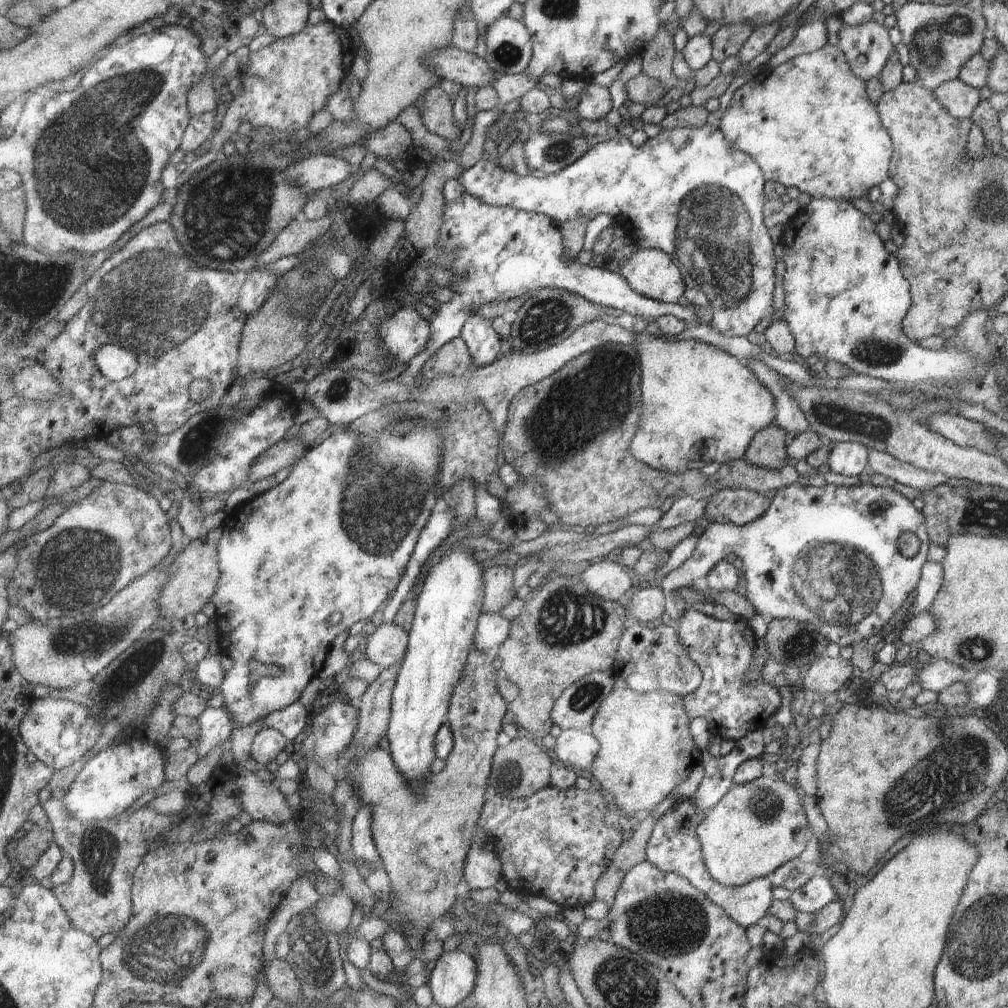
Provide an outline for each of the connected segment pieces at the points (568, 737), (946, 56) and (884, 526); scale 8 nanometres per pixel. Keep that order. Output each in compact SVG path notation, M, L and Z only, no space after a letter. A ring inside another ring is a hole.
M566 729L557 738L558 746L554 752L566 765L592 771L602 750L602 743L597 736L586 731Z
M906 1L902 7L894 12L898 28L902 33L902 43L909 50L912 68L916 70L922 85L929 91L938 86L958 78L962 64L976 53L980 53L984 42L986 21L984 16L964 3L952 2L947 5L933 3L919 3Z
M794 483L778 489L774 498L769 501L768 510L760 518L754 520L754 522L750 522L744 526L733 525L732 523L709 523L707 529L700 532L694 548L694 556L682 568L678 568L678 570L666 576L661 583L661 587L668 594L678 594L679 590L684 587L692 588L698 582L704 580L714 566L722 562L728 554L734 553L738 558L738 565L744 570L747 582L746 588L741 593L760 616L770 615L774 620L794 619L798 622L806 622L806 624L814 626L814 630L818 630L829 642L834 642L834 644L838 644L840 647L850 646L880 633L882 628L903 606L909 594L917 589L922 567L927 561L926 555L929 546L927 528L928 525L923 513L914 507L914 504L912 504L912 501L908 497L890 487L884 487L881 484L875 486L871 483L860 484L860 486L844 486L828 483L821 487ZM903 532L914 532L918 536L918 540L920 540L920 548L914 558L906 558L898 550L898 538Z

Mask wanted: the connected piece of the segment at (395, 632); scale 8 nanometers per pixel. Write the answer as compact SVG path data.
M396 622L382 623L368 636L367 654L376 664L385 667L396 666L408 654L410 633Z

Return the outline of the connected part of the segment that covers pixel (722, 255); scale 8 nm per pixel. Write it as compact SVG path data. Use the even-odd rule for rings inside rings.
M707 123L698 128L680 127L674 130L662 130L659 135L652 137L641 147L636 146L630 140L630 137L626 138L626 136L622 136L619 138L616 136L615 139L595 143L588 154L585 154L584 157L562 170L562 172L546 175L542 178L530 174L524 177L514 171L506 171L494 161L488 160L487 156L485 156L473 167L464 172L459 179L466 186L466 193L470 193L472 196L476 196L476 198L482 198L484 202L489 202L496 206L511 206L512 208L518 208L518 210L546 214L546 216L550 216L559 226L563 226L570 221L578 220L580 216L590 216L592 219L602 214L614 216L619 225L624 228L630 238L640 248L663 250L670 254L670 256L673 256L681 267L684 278L686 279L687 298L695 308L702 306L702 308L708 308L712 312L712 321L709 322L709 325L715 330L718 330L720 334L724 334L724 336L747 336L759 322L762 322L763 318L773 316L774 310L772 305L774 300L772 299L772 292L774 292L774 287L776 286L774 269L777 260L773 251L774 244L770 236L768 236L768 229L764 226L763 210L764 204L767 201L766 194L764 194L764 185L767 180L764 180L762 169L758 166L758 163L754 162L754 159L750 158L749 154L744 154L742 150L734 148L726 140L725 134L722 134L722 131L714 125Z

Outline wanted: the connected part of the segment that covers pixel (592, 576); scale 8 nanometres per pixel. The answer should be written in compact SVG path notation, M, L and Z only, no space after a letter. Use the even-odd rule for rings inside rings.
M605 558L597 561L580 574L582 582L602 598L619 602L634 588L630 572L614 560Z

